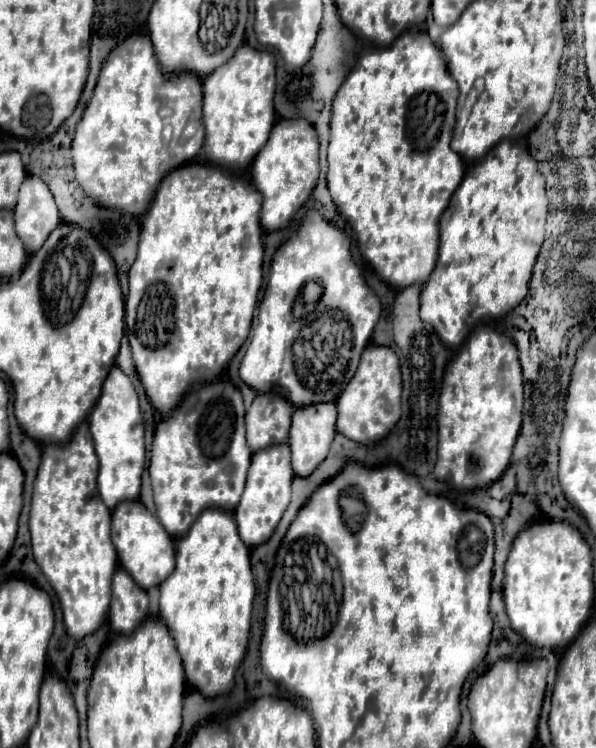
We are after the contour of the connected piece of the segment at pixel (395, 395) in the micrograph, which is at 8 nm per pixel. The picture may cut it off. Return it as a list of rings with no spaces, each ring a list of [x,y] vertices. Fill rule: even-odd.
[[[368,346],[362,352],[360,366],[354,378],[348,382],[348,388],[340,394],[336,430],[358,444],[378,442],[388,436],[388,432],[400,420],[400,396],[402,396],[402,376],[400,360],[388,346]]]

